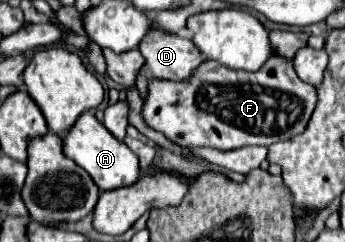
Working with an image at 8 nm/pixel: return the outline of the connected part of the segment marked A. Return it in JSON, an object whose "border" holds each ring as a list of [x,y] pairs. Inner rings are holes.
{"border":[[[90,112],[86,116],[80,116],[78,124],[74,124],[74,128],[70,128],[68,136],[64,136],[62,140],[64,140],[64,154],[72,158],[76,164],[80,164],[92,176],[92,180],[100,190],[116,190],[122,186],[132,186],[142,176],[138,156],[122,140],[114,138],[104,128],[104,124],[98,122]]]}

